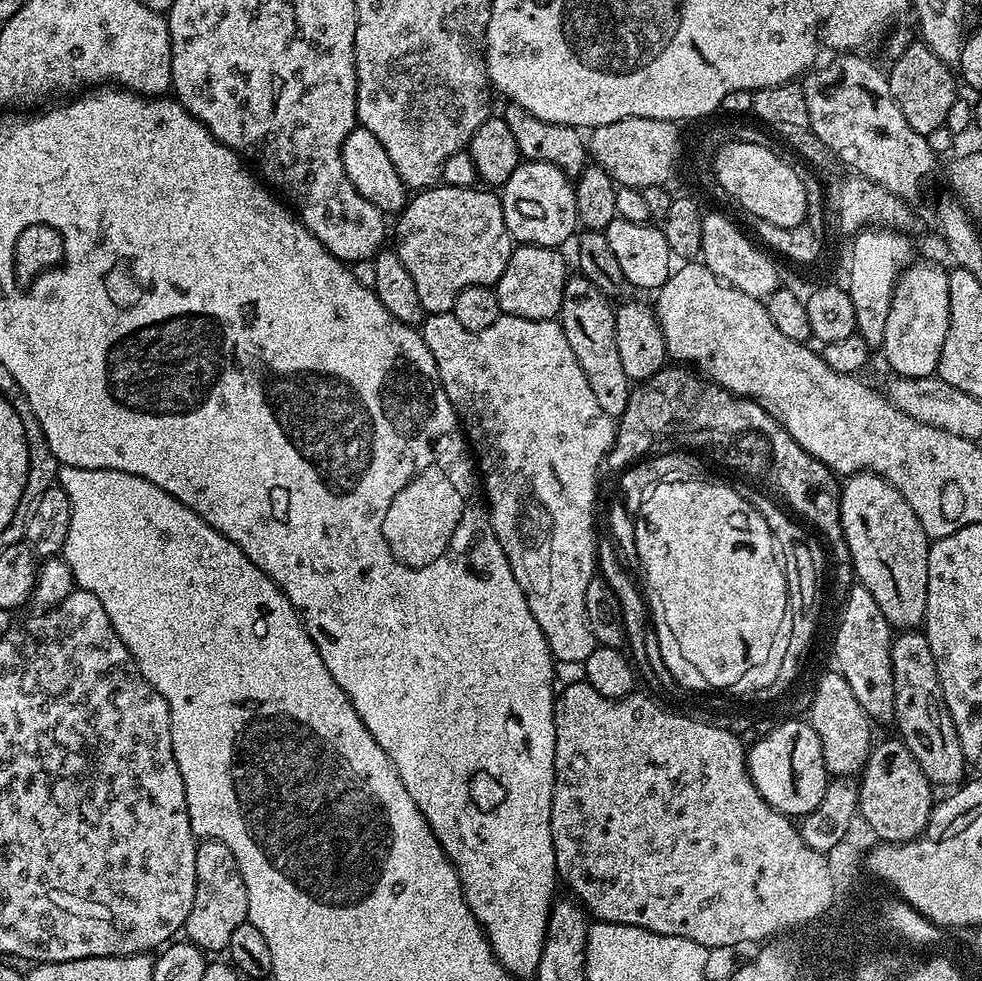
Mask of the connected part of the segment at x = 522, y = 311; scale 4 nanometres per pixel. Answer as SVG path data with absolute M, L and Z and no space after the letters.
M537 244L513 247L510 262L506 262L506 270L502 270L502 278L494 286L503 315L531 320L556 320L559 317L564 287L570 275L562 253L555 248L543 248Z

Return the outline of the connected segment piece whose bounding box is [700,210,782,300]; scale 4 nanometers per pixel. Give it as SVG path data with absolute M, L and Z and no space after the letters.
M705 211L700 256L702 262L719 280L723 280L732 288L742 290L742 294L750 294L756 300L764 300L774 294L776 288L781 287L780 272L771 260L773 257L748 232L747 234L730 217L723 216L720 212Z

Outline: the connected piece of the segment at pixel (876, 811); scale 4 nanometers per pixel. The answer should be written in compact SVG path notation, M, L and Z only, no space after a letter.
M893 738L893 740L884 740L873 747L871 754L868 756L868 762L864 771L858 780L860 790L860 806L858 809L859 819L868 823L868 828L874 835L880 836L881 841L891 845L905 844L908 840L915 840L926 830L928 819L932 817L934 799L932 800L933 785L928 783L926 774L922 766L910 754L910 750L904 745L903 740Z

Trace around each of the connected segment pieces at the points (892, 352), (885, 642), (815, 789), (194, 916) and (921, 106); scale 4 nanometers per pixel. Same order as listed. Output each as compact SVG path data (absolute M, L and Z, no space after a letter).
M918 260L909 263L896 279L890 314L886 314L882 349L884 360L893 368L893 373L910 378L922 378L935 373L938 358L942 354L942 342L946 342L946 330L950 330L948 272L940 264Z
M859 582L853 583L843 597L844 609L840 612L840 625L836 628L836 664L840 676L850 682L854 698L866 710L868 719L891 721L894 717L894 670L890 662L890 650L894 629L878 610L874 594Z
M807 719L777 723L760 741L747 749L746 755L748 772L758 794L762 794L764 801L774 810L783 812L789 818L803 818L816 809L818 802L822 802L830 777L822 762L822 742L818 742L818 734L814 734Z
M200 840L196 845L196 862L193 905L182 932L205 953L220 954L227 949L234 930L238 930L238 926L245 924L248 919L246 882L230 846L220 840Z
M922 42L910 43L905 52L893 59L890 65L892 69L887 69L886 72L890 94L894 94L894 102L898 102L902 118L910 122L910 130L918 130L918 134L926 137L931 137L932 132L941 131L946 122L946 114L950 114L950 106L954 106L958 98L958 80L953 69Z

